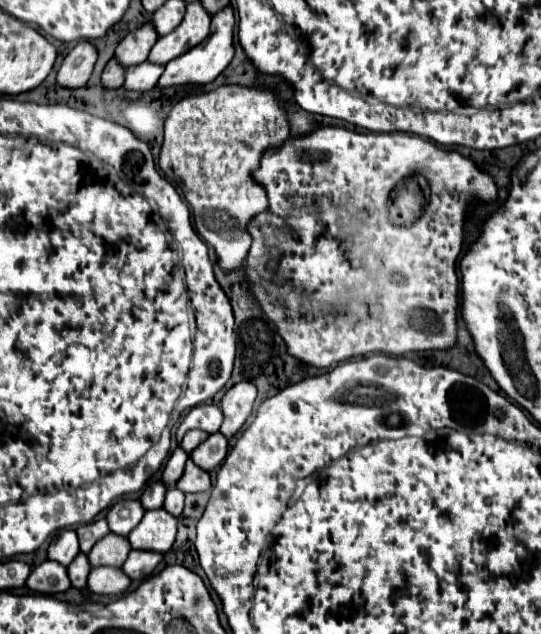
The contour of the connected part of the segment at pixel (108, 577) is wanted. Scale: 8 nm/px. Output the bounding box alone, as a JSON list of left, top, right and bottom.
[89,567,131,595]

